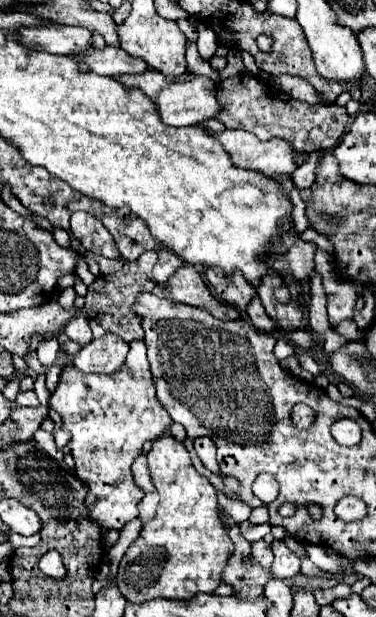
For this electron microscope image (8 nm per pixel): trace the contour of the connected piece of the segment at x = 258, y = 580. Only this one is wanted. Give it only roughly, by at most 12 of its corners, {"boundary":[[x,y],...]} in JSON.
{"boundary":[[238,524],[230,528],[236,548],[222,582],[234,598],[262,596],[270,574],[250,560],[250,542]]}

